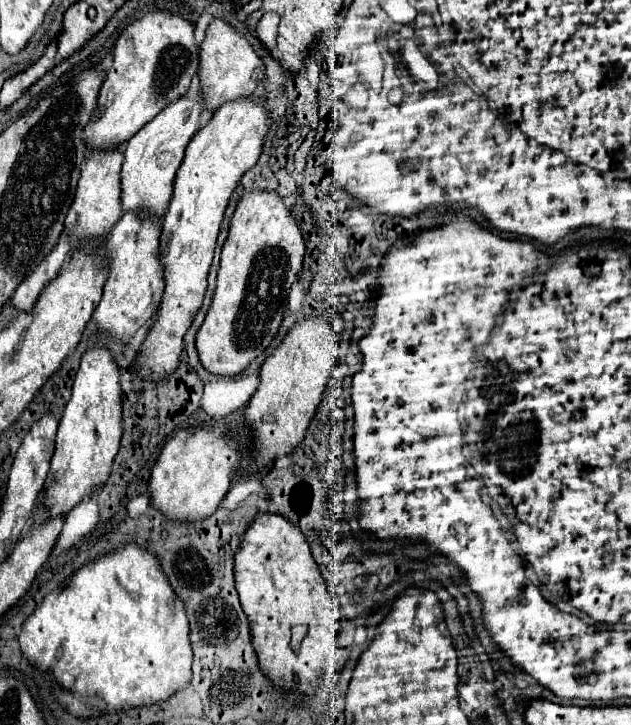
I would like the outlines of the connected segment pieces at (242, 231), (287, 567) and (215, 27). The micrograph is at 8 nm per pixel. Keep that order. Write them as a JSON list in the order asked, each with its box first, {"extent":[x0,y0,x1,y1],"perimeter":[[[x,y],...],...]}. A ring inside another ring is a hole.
[{"extent":[195,192,303,376],"perimeter":[[[245,192],[223,244],[211,308],[195,338],[207,372],[235,376],[269,348],[281,326],[291,286],[303,268],[303,254],[301,230],[283,200],[275,192]]]},{"extent":[235,514,341,696],"perimeter":[[[257,514],[235,556],[235,582],[251,626],[251,640],[259,658],[259,668],[265,678],[269,678],[279,690],[289,692],[293,676],[299,674],[301,694],[313,696],[319,688],[323,670],[329,666],[333,648],[337,646],[341,612],[333,604],[329,588],[301,530],[283,516]],[[295,624],[309,626],[299,654],[289,646],[291,628]]]},{"extent":[197,20,265,112],"perimeter":[[[213,20],[199,48],[197,74],[199,74],[199,90],[203,98],[203,108],[205,112],[215,112],[225,102],[251,96],[265,76],[265,66],[261,58],[255,54],[255,50],[251,48],[251,44],[241,34],[237,34],[235,28],[227,26],[223,20]]]}]

